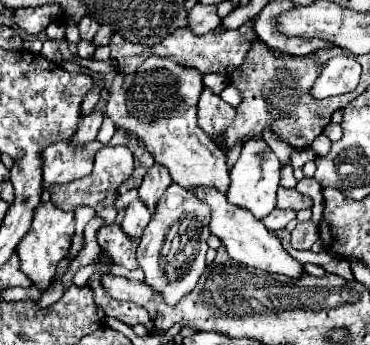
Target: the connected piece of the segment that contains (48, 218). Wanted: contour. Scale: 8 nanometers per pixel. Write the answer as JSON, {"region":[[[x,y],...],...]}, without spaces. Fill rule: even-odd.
{"region":[[[40,202],[34,210],[34,222],[30,230],[24,234],[22,242],[16,246],[16,254],[20,258],[20,270],[42,290],[48,288],[56,264],[68,254],[72,248],[72,238],[74,238],[74,212],[64,212],[52,202]]]}

